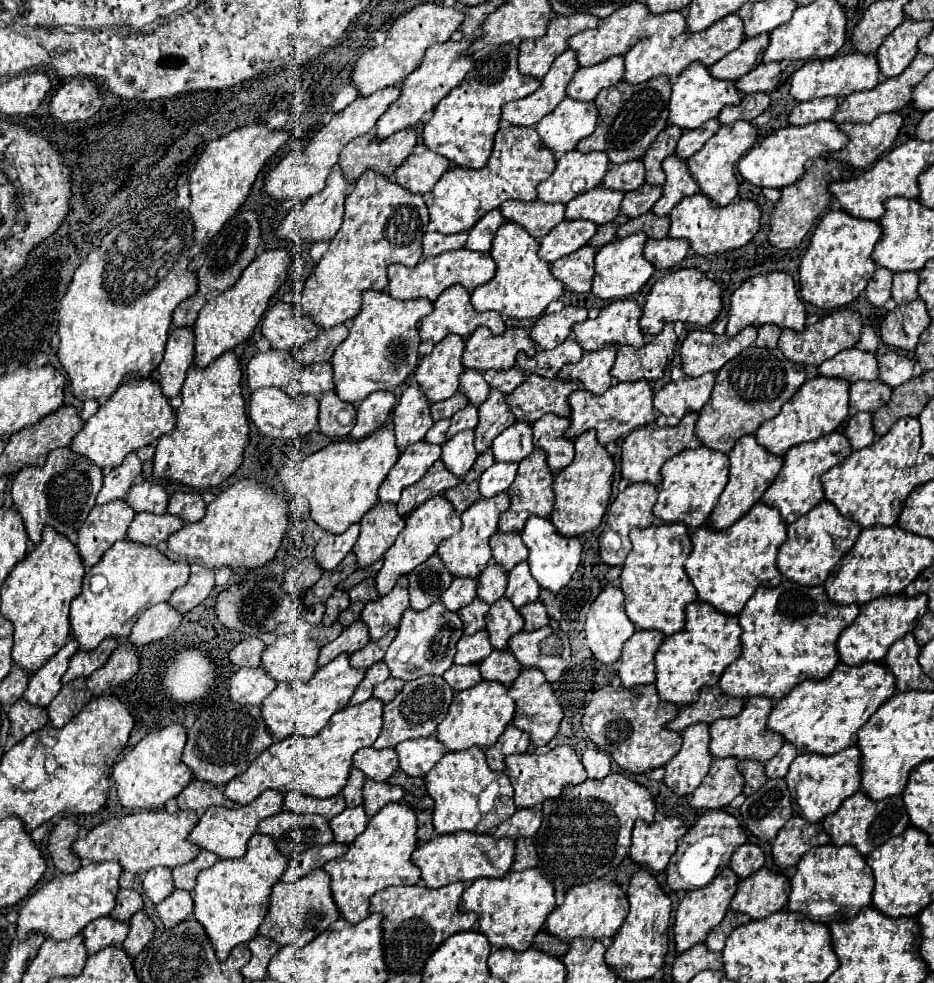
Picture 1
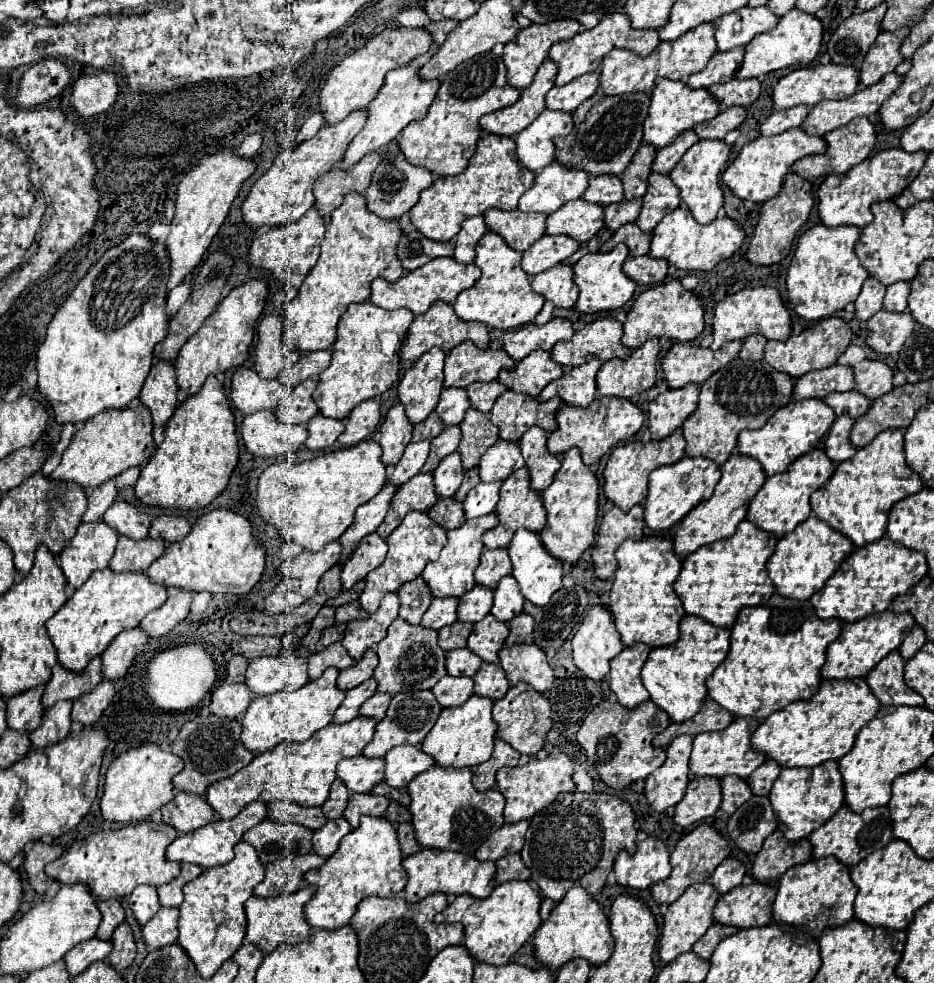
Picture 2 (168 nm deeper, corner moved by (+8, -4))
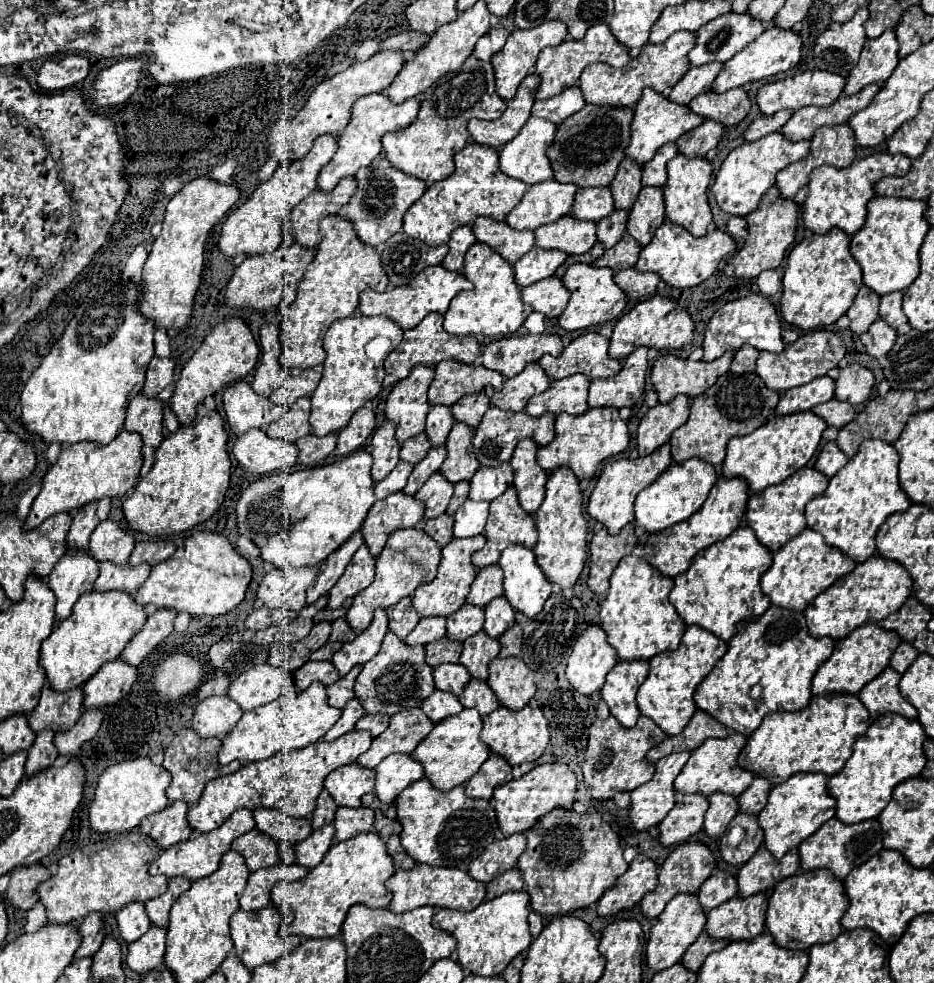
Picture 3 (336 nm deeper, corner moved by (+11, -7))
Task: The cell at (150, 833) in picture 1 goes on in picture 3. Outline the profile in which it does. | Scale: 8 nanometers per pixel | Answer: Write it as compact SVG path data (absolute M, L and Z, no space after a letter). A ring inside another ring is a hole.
M139 832L113 834L107 840L87 844L59 860L59 870L37 886L39 902L45 904L49 922L69 922L89 912L115 912L135 900L149 900L167 890L167 876L151 876L149 864L161 854L151 836Z

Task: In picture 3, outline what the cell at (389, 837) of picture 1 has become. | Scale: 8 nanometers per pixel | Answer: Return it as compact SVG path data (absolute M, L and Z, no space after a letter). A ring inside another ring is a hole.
M363 832L333 844L323 862L315 866L303 880L293 884L277 884L273 888L273 902L279 908L291 908L295 912L293 920L285 926L285 934L307 938L339 936L345 914L353 904L365 904L369 908L389 906L393 894L385 888L385 882L393 874L393 858L389 856L387 846L377 832Z

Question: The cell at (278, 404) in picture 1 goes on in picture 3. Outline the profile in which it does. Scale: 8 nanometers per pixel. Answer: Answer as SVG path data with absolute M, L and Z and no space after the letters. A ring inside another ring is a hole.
M251 428L241 434L231 452L245 470L255 474L289 468L299 456L299 448L295 444L281 438L269 438L261 428Z

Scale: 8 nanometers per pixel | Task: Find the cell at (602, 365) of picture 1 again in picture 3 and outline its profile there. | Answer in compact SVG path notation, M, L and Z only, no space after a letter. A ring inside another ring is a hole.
M573 374L563 380L553 380L543 394L533 396L527 402L527 414L531 416L541 416L545 412L583 414L589 408L587 390L589 390L589 378L583 374Z

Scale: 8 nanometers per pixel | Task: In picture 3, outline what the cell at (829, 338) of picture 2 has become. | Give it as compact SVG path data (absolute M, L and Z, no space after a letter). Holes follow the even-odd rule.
M811 330L803 336L799 336L797 342L787 344L785 350L779 354L761 352L757 358L755 372L763 378L767 388L777 390L777 392L785 392L789 388L807 384L817 376L825 376L831 368L835 368L843 360L843 356L845 356L845 346L843 346L843 340L835 332Z

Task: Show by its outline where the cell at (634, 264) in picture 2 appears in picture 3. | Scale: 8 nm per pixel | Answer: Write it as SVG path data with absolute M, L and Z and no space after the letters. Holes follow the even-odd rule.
M627 268L627 270L619 270L615 274L615 282L617 286L627 294L627 298L631 300L641 300L647 298L651 294L655 294L657 284L659 284L659 274L643 274L635 268Z

